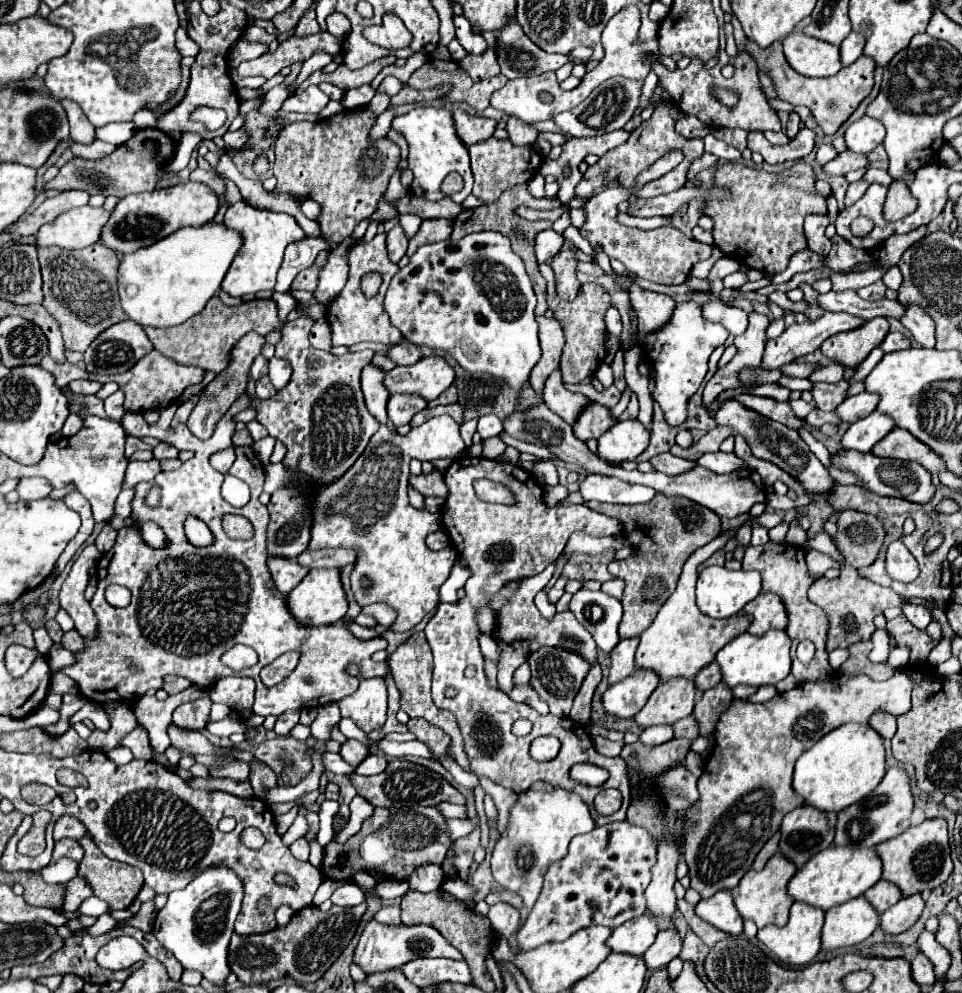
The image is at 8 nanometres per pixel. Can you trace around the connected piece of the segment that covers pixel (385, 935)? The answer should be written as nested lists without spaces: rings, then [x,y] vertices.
[[[371,919],[359,939],[359,945],[355,949],[355,963],[365,971],[385,971],[385,969],[397,969],[409,963],[417,957],[447,957],[447,959],[461,959],[461,953],[455,951],[443,935],[437,935],[437,931],[429,925],[383,925]]]

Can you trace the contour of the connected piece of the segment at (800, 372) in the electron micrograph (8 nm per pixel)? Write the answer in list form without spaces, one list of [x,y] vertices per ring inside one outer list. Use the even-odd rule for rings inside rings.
[[[789,363],[789,365],[781,367],[779,371],[781,371],[783,375],[789,375],[789,377],[801,377],[801,379],[807,379],[815,369],[817,369],[817,365],[807,365],[807,363]]]

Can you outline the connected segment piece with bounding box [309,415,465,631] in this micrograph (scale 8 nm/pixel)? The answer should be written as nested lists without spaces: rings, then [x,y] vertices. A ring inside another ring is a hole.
[[[449,415],[433,417],[407,435],[393,433],[387,425],[381,425],[355,465],[339,481],[321,487],[315,495],[309,549],[357,547],[361,555],[351,577],[355,599],[363,607],[379,601],[391,605],[399,613],[393,631],[413,629],[439,605],[439,587],[447,581],[457,559],[453,547],[443,551],[425,547],[425,537],[441,529],[441,515],[419,511],[409,503],[409,461],[455,459],[463,449],[459,425]],[[363,579],[369,579],[369,589],[363,587]]]

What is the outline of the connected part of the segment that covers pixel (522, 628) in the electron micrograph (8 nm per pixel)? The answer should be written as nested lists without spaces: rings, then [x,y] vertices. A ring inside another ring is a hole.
[[[549,565],[541,575],[533,575],[529,579],[525,579],[523,583],[519,583],[519,587],[513,591],[513,595],[507,599],[507,603],[499,609],[499,617],[497,617],[497,623],[495,623],[495,639],[501,643],[503,649],[499,649],[501,653],[501,659],[499,659],[499,673],[497,673],[497,681],[501,685],[501,689],[505,693],[511,691],[513,687],[513,671],[523,665],[529,655],[533,651],[537,651],[537,647],[561,647],[561,649],[567,649],[571,653],[577,653],[581,655],[589,665],[597,665],[599,659],[597,659],[597,645],[593,641],[593,637],[589,635],[589,631],[571,615],[555,615],[553,621],[547,621],[541,617],[541,613],[537,611],[535,603],[533,603],[533,597],[537,595],[537,591],[541,591],[549,579],[553,577],[553,571],[555,571],[555,565]]]

